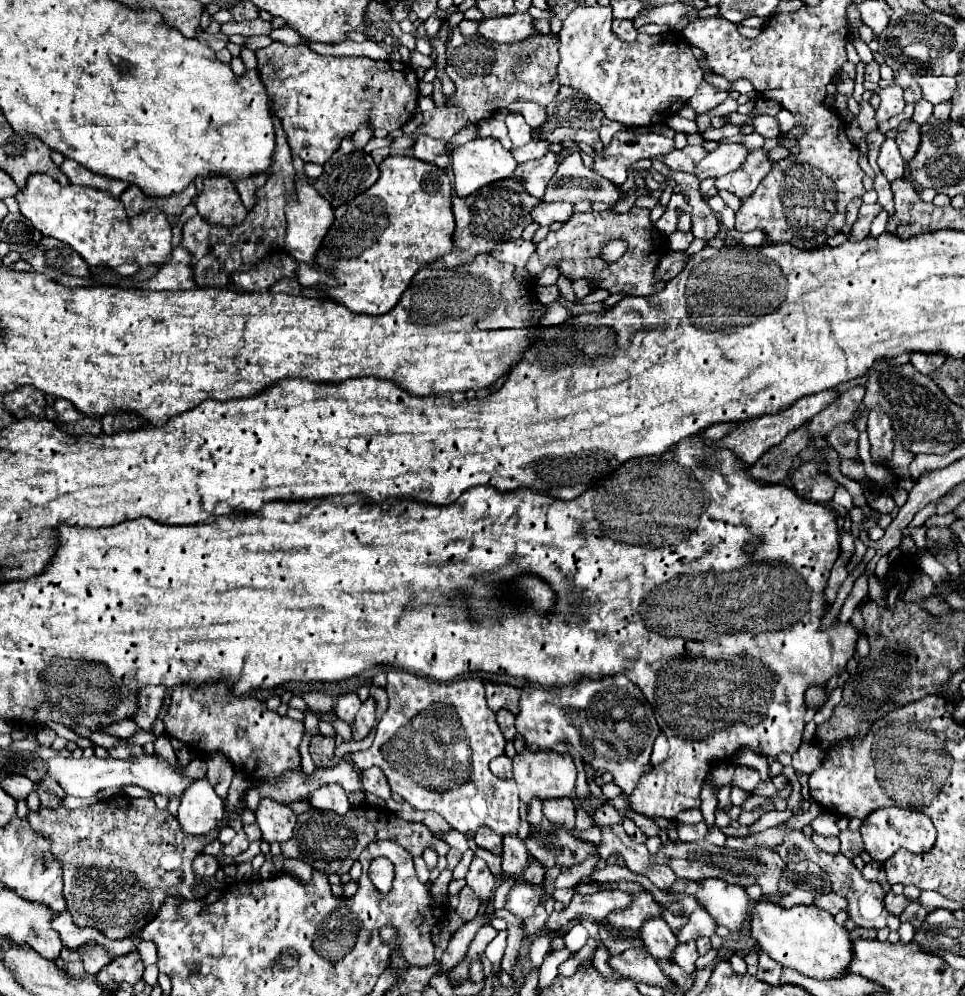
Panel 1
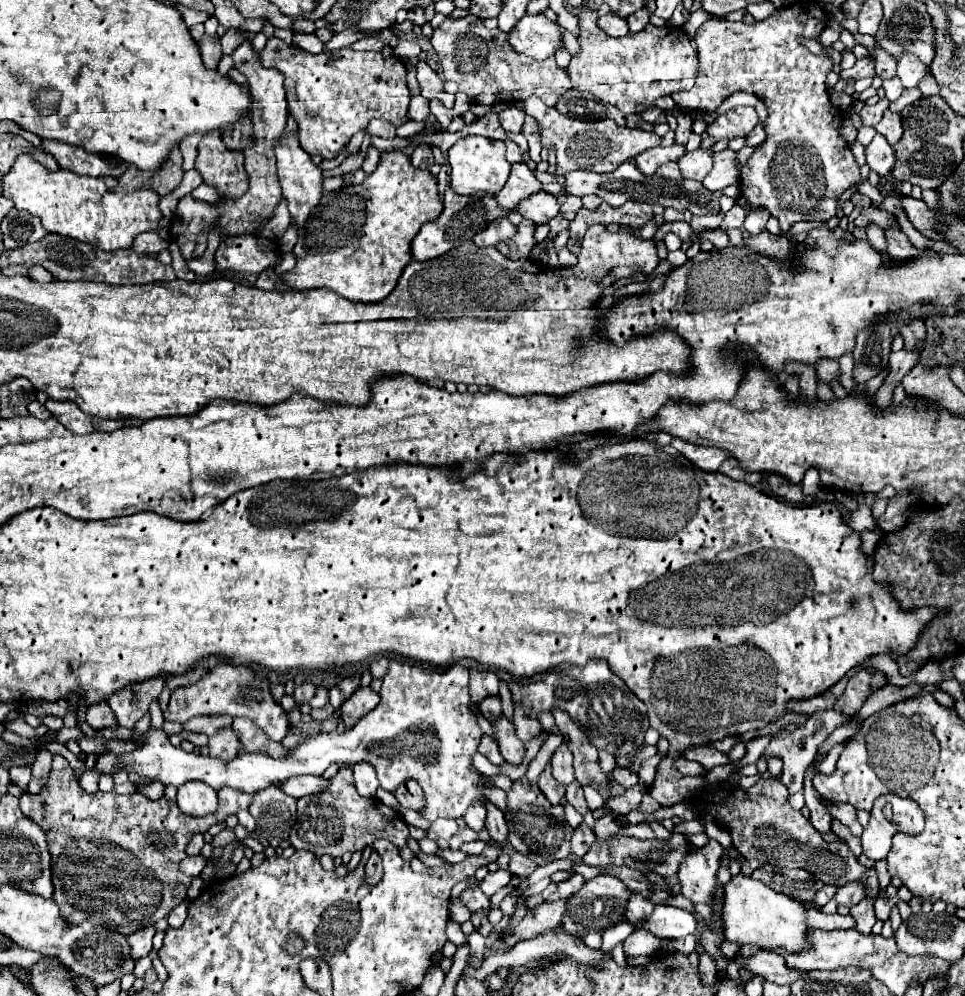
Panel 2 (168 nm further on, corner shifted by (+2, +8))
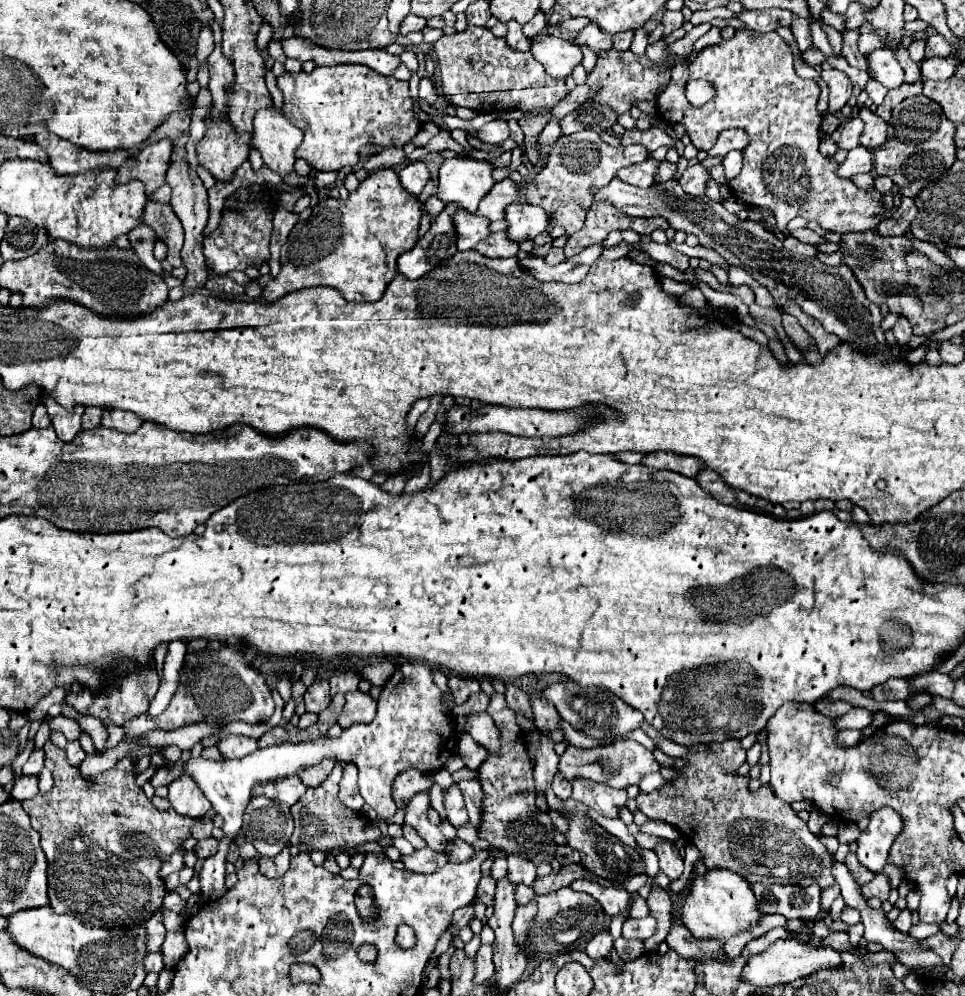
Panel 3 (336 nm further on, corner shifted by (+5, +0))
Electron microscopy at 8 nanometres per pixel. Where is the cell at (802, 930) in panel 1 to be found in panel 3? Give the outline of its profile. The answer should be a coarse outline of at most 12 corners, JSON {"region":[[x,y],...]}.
{"region":[[694,875],[678,915],[694,937],[726,941],[762,917],[746,879]]}

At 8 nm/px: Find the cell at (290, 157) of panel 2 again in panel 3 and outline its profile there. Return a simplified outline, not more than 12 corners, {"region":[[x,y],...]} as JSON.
{"region":[[280,107],[254,115],[252,147],[280,177],[304,133]]}

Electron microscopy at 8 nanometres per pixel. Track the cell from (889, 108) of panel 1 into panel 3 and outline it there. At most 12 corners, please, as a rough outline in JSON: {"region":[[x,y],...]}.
{"region":[[850,119],[840,131],[838,149],[858,147],[862,121]]}

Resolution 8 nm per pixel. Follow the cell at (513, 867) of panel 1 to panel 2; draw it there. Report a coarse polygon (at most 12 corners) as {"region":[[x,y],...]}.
{"region":[[493,803],[487,807],[487,831],[499,845],[507,845],[505,815]]}

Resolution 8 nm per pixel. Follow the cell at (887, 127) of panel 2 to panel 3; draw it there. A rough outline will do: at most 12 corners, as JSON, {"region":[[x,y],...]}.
{"region":[[862,107],[860,145],[874,149],[886,141],[886,121]]}

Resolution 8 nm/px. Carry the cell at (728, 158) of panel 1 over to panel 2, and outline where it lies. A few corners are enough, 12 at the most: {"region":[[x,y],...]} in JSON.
{"region":[[713,149],[677,161],[683,177],[701,183],[713,167]]}

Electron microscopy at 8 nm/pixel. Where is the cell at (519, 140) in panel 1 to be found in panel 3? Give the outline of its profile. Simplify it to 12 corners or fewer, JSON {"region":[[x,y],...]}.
{"region":[[502,119],[486,123],[478,139],[488,145],[504,143],[510,137]]}

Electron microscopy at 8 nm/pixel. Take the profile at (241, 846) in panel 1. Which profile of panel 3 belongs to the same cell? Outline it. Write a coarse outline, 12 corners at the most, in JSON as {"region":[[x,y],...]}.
{"region":[[214,837],[198,841],[194,851],[198,859],[216,853]]}

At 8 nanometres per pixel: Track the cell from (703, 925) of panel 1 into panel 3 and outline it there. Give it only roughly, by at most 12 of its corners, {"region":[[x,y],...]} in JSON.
{"region":[[628,917],[624,939],[648,939],[656,933],[656,919]]}

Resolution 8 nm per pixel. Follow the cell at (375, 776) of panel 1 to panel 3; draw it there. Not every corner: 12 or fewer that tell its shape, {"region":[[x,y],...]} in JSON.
{"region":[[344,765],[338,799],[360,811],[364,799],[358,793],[358,769]]}

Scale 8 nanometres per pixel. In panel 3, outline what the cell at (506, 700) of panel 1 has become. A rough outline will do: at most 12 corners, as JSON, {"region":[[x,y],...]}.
{"region":[[448,677],[456,705],[462,705],[480,683],[472,677]]}

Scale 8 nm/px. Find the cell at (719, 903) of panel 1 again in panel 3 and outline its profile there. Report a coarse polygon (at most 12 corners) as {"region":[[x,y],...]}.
{"region":[[674,843],[654,847],[660,869],[674,881],[682,875],[682,857]]}

